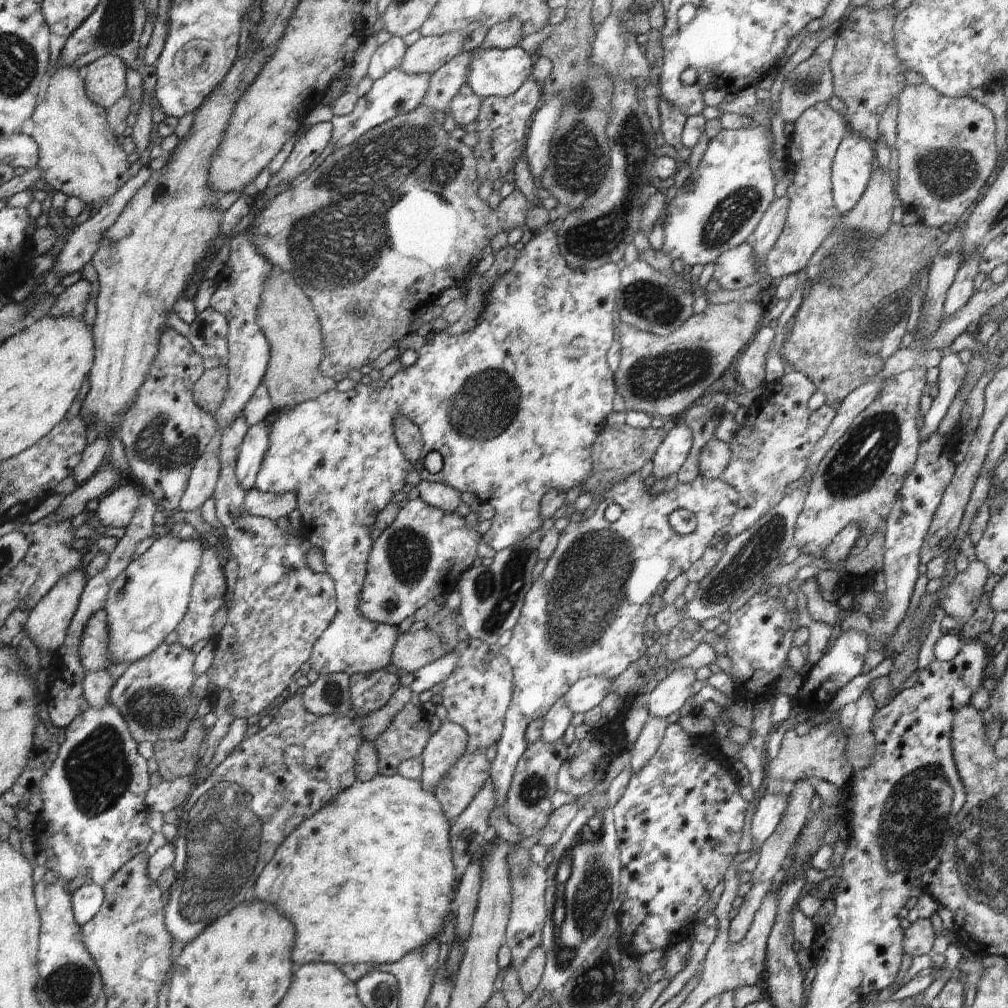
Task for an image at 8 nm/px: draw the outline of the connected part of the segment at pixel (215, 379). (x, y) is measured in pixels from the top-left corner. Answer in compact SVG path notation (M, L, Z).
M218 366L205 370L202 377L194 384L192 395L194 402L213 416L220 408L229 388L229 371L227 366Z

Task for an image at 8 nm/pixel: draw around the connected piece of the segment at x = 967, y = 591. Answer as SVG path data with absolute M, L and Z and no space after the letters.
M971 562L967 570L957 573L943 590L939 606L962 625L975 613L989 576L990 572L983 562Z

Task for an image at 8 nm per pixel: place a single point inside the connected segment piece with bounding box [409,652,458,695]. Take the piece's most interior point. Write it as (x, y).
(428, 676)

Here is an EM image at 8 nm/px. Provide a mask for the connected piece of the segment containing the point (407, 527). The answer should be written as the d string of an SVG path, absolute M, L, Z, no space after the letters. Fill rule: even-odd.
M419 497L401 506L395 522L372 544L358 612L376 624L400 627L403 620L414 615L424 604L442 594L455 591L458 576L477 557L478 544L485 539L457 512L444 514Z

